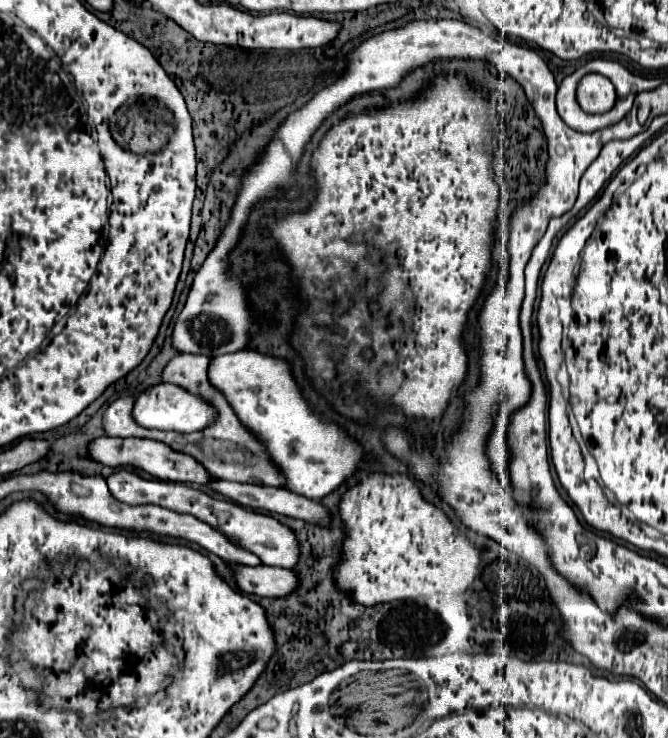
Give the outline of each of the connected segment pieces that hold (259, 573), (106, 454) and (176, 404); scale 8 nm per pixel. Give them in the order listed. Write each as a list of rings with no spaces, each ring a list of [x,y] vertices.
[[[232,563],[232,575],[240,591],[258,597],[284,597],[298,587],[298,577],[292,569],[266,565],[238,565]]]
[[[98,437],[94,441],[90,441],[88,445],[88,453],[92,457],[92,461],[98,461],[106,467],[136,467],[142,469],[146,473],[150,473],[152,477],[158,477],[162,481],[172,481],[172,483],[198,483],[198,485],[206,485],[212,477],[208,475],[208,471],[194,461],[192,457],[184,455],[184,453],[176,453],[172,451],[168,445],[160,443],[160,441],[150,441],[150,439],[114,439],[114,437]]]
[[[158,383],[158,385],[150,385],[146,391],[142,391],[136,397],[134,409],[132,409],[132,417],[144,429],[192,433],[192,431],[204,429],[216,417],[216,411],[208,403],[204,403],[198,395],[190,395],[188,391],[184,391],[178,385]]]

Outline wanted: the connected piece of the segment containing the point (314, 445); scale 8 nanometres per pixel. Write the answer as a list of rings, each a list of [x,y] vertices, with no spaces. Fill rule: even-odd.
[[[238,351],[238,353],[228,353],[228,355],[218,355],[210,359],[208,371],[210,383],[230,401],[234,413],[238,413],[238,419],[254,437],[264,441],[266,453],[270,453],[270,461],[282,469],[284,477],[284,489],[304,495],[308,499],[322,499],[324,495],[332,493],[336,487],[342,485],[342,481],[358,467],[362,449],[346,437],[342,429],[338,429],[332,423],[322,421],[312,409],[308,407],[308,401],[302,397],[300,387],[296,385],[290,365],[282,359],[274,359],[268,355],[260,355],[254,351]]]

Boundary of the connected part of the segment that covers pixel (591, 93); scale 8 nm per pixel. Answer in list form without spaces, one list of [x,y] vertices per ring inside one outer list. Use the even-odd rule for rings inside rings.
[[[590,73],[582,77],[576,97],[586,113],[606,113],[614,107],[616,101],[612,81],[608,77],[602,77],[600,73]]]

